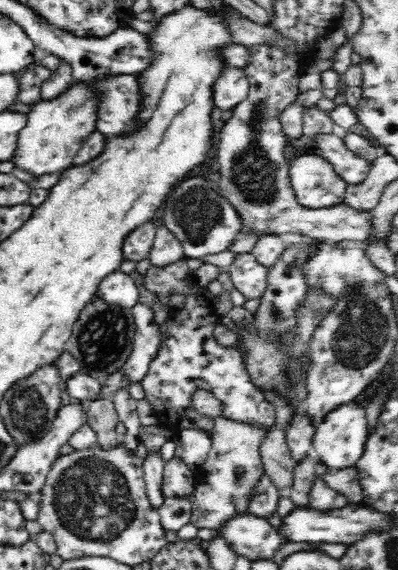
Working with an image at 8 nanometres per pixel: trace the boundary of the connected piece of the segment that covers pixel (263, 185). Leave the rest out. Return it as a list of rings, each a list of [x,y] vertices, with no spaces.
[[[257,45],[248,47],[251,53],[249,64],[244,68],[244,74],[251,88],[249,96],[232,108],[232,117],[219,124],[219,132],[215,142],[213,156],[215,168],[220,173],[218,185],[229,204],[235,208],[241,217],[242,232],[253,230],[255,234],[285,234],[296,233],[309,236],[323,242],[336,244],[337,242],[351,241],[351,244],[363,245],[372,236],[371,213],[349,207],[347,203],[330,206],[324,209],[308,209],[301,206],[296,199],[289,178],[289,161],[284,155],[285,144],[289,138],[283,130],[280,114],[297,100],[300,94],[298,83],[305,67],[303,62],[297,61],[295,55],[283,53],[279,47],[273,45]]]

